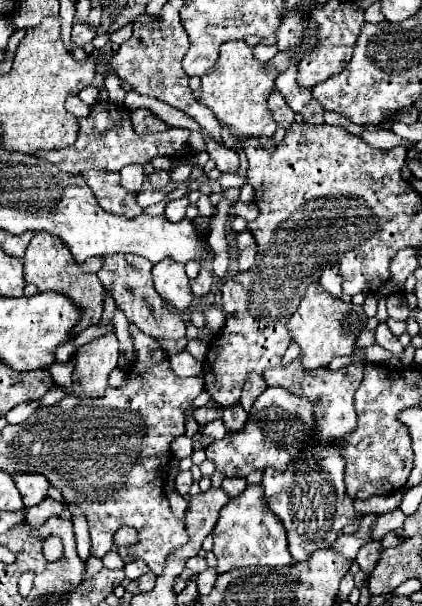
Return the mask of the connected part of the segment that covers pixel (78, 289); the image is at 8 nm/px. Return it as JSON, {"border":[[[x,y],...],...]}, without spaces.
{"border":[[[43,232],[43,234],[33,234],[27,252],[25,252],[25,282],[27,284],[35,284],[39,288],[39,292],[59,292],[63,296],[67,296],[79,310],[81,310],[81,318],[79,322],[71,328],[71,334],[77,336],[79,332],[83,332],[85,328],[97,324],[101,320],[101,312],[103,312],[103,286],[97,278],[97,270],[101,266],[101,258],[91,258],[83,264],[77,264],[71,258],[71,252],[67,250],[67,246],[63,246],[63,242],[59,242],[59,238],[51,238],[51,234]]]}

